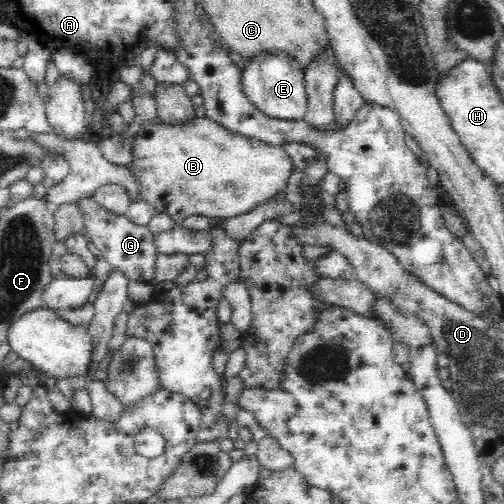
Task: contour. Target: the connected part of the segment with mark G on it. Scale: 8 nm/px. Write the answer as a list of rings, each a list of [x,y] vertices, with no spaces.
[[[93,197],[83,198],[76,202],[83,212],[84,226],[91,238],[92,244],[100,251],[100,255],[112,266],[119,270],[129,280],[148,282],[158,289],[153,280],[155,277],[155,260],[157,246],[155,235],[144,225],[134,224],[125,214],[114,214],[112,211],[100,207]]]

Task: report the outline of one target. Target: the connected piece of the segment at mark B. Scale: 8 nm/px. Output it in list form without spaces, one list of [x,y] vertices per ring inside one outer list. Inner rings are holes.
[[[196,117],[185,125],[162,125],[158,118],[141,126],[134,144],[134,161],[127,167],[140,181],[140,198],[149,202],[157,213],[169,214],[178,224],[192,215],[232,218],[252,210],[274,196],[284,194],[288,178],[296,170],[281,146],[259,142],[230,132],[208,117]]]

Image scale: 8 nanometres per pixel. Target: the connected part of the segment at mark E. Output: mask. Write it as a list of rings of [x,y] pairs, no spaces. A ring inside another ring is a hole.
[[[287,56],[259,57],[245,60],[245,69],[242,70],[242,87],[248,100],[270,118],[283,121],[296,121],[302,119],[308,110],[307,96],[304,87],[304,76],[298,61],[293,61]]]

